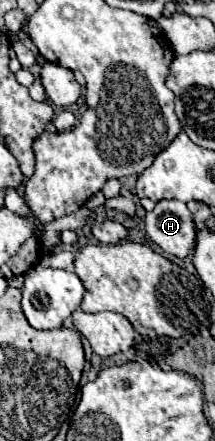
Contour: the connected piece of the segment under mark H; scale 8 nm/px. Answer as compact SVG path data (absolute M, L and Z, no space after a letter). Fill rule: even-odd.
M159 201L145 217L145 231L165 253L179 259L185 259L195 247L195 223L181 201Z

